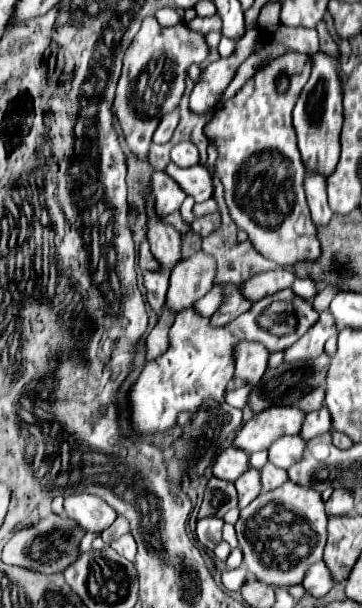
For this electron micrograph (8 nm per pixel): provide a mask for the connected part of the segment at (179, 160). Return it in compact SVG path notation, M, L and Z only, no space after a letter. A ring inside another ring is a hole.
M179 142L173 150L171 150L171 160L177 166L189 166L189 164L197 164L199 162L199 152L195 148L193 142Z

